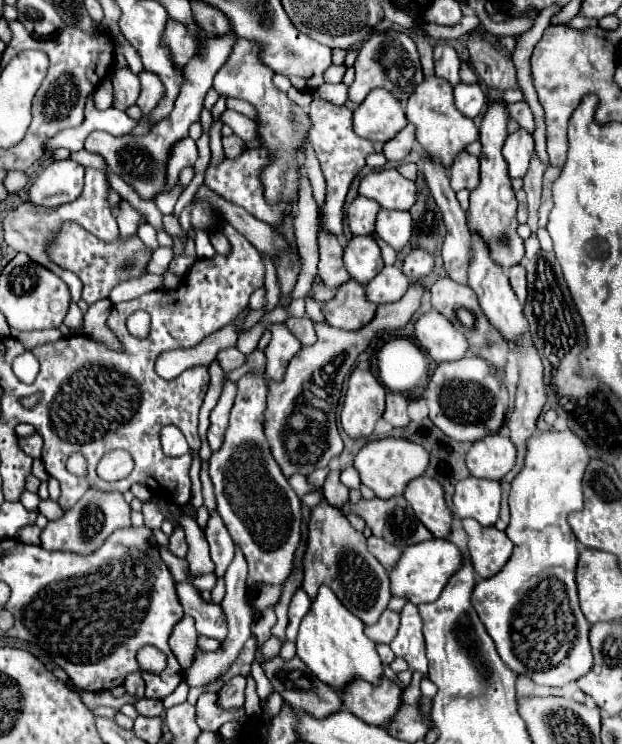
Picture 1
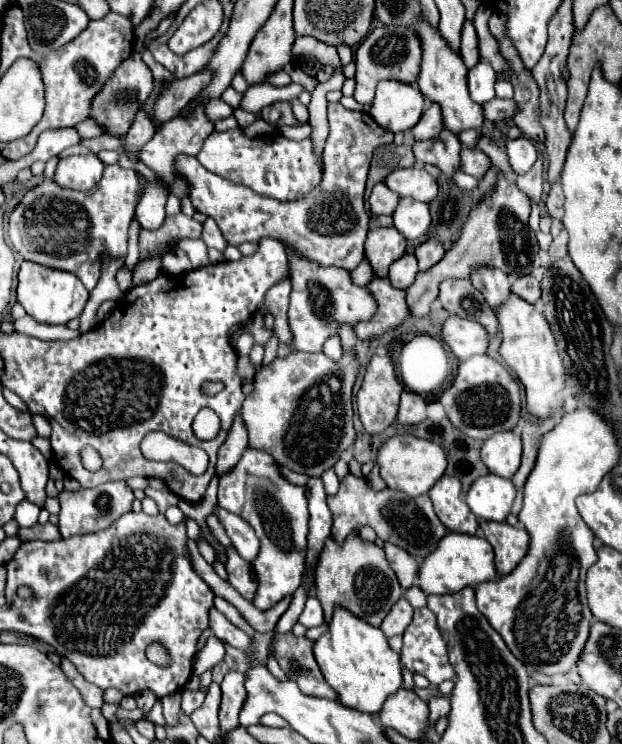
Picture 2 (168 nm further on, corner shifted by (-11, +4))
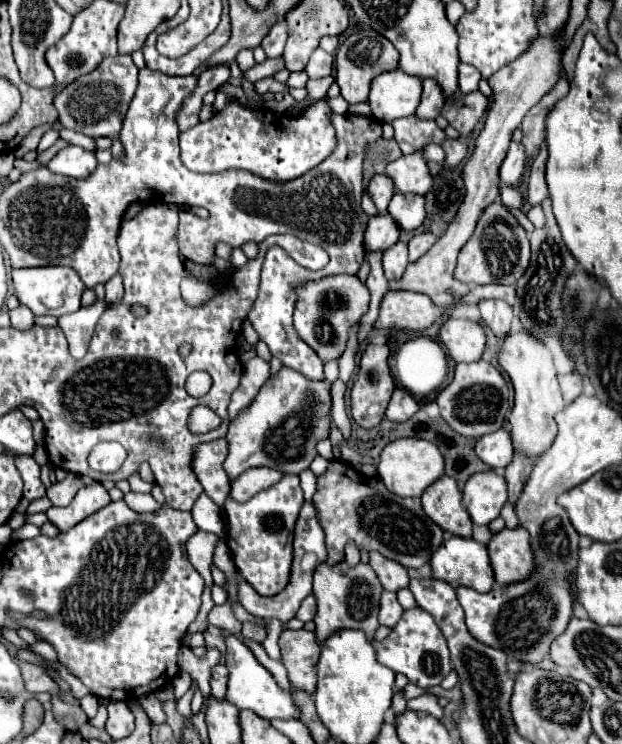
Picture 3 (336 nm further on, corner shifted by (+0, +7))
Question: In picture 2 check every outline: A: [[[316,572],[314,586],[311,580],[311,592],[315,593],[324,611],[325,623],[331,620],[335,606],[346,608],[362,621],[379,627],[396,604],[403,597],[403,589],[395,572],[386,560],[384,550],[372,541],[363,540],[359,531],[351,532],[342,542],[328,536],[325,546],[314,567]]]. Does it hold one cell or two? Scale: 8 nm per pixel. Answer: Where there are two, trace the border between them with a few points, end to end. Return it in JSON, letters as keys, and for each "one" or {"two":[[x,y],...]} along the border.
{"A":"one"}

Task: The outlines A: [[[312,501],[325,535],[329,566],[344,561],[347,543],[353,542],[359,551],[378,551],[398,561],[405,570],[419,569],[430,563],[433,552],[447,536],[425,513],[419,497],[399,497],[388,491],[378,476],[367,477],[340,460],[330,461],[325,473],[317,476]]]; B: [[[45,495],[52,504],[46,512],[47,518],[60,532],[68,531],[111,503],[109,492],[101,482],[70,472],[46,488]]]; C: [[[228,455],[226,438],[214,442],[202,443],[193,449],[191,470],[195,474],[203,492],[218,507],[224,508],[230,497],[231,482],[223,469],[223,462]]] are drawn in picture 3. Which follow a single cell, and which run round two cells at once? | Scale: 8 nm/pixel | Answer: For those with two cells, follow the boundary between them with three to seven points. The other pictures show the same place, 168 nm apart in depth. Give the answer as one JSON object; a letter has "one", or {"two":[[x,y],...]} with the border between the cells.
{"A":"one","B":{"two":[[93,483],[83,486],[68,504],[52,506]]},"C":"one"}

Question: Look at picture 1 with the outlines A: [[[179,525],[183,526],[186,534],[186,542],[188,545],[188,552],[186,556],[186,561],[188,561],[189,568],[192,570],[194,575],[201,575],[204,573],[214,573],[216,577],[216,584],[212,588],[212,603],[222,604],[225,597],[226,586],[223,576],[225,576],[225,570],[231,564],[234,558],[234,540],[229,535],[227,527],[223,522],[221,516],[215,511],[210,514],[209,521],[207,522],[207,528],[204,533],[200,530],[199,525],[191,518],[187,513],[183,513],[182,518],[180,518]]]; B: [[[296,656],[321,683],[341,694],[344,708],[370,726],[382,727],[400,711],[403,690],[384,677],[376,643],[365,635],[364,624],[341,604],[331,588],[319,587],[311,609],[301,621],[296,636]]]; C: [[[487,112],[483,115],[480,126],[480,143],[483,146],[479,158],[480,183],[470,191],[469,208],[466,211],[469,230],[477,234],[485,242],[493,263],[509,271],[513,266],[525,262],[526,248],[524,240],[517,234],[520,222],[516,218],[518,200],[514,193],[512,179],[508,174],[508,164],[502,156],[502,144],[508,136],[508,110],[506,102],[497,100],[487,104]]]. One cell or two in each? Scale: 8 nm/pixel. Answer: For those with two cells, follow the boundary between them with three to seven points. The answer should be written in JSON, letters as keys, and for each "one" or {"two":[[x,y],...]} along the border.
{"A":{"two":[[204,532],[209,552],[214,572]]},"B":{"two":[[383,676],[376,686],[372,686],[359,678],[341,694]]},"C":"one"}

